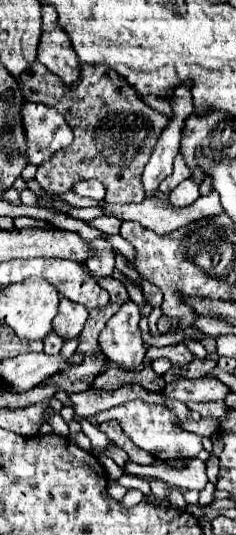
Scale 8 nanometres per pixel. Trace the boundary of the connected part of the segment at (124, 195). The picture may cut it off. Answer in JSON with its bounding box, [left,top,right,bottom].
[17,62,169,204]

